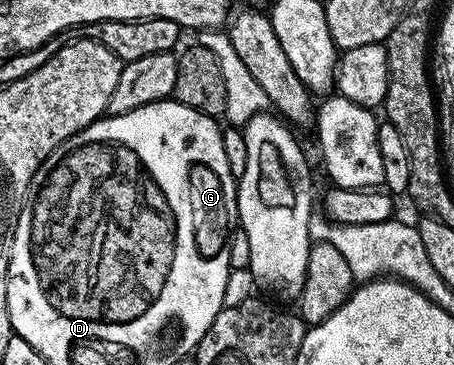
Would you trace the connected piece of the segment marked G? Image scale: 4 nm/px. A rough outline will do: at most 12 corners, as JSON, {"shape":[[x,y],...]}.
{"shape":[[229,162],[183,167],[197,254],[230,270],[237,186]]}

